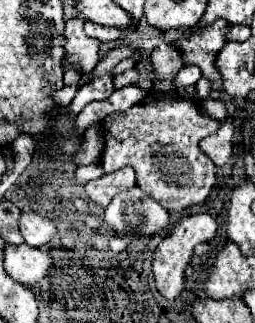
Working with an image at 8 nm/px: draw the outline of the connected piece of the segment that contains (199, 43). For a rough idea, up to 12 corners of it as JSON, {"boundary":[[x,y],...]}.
{"boundary":[[228,22],[200,30],[164,32],[184,66],[198,66],[208,80],[220,80],[216,54],[226,44]]}

